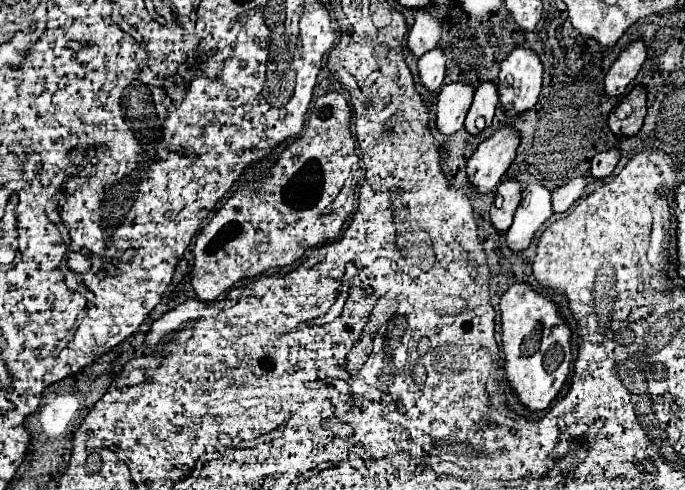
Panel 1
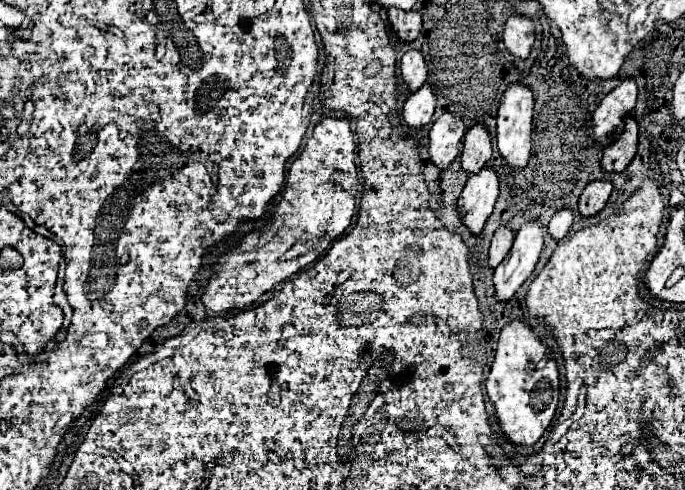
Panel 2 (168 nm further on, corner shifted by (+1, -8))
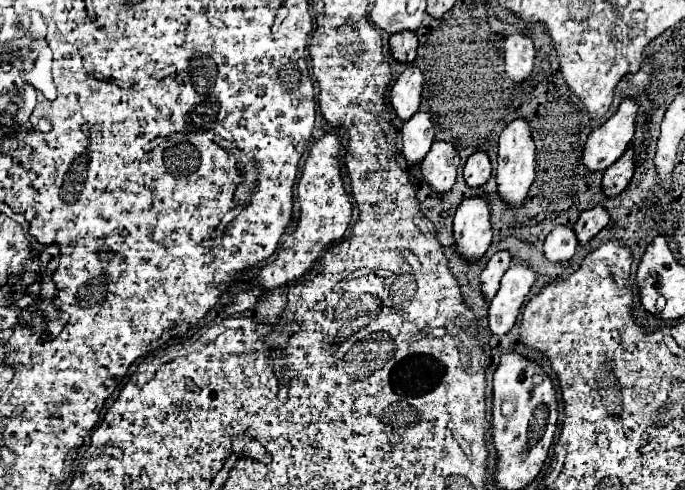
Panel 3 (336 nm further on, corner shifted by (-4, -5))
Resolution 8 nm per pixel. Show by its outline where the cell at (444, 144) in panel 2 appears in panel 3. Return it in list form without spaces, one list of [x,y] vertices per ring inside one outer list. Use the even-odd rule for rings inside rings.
[[[434,141],[432,149],[424,157],[420,169],[422,179],[428,183],[432,193],[448,193],[456,181],[460,155],[452,143]]]

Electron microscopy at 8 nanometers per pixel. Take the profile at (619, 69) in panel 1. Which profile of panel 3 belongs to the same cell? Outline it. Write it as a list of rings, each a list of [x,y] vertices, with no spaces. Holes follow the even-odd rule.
[[[624,99],[618,111],[602,125],[598,125],[584,145],[584,165],[588,171],[604,171],[622,157],[622,151],[630,145],[634,135],[638,103]]]

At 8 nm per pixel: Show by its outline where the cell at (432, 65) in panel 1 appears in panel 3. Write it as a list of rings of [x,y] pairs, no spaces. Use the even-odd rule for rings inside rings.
[[[418,111],[410,121],[402,125],[402,155],[408,165],[416,165],[424,159],[426,151],[434,143],[434,125],[430,115]]]

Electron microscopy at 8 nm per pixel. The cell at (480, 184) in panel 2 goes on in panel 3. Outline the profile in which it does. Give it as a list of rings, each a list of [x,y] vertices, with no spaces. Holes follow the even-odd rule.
[[[472,197],[460,203],[454,215],[454,249],[470,263],[484,257],[492,241],[492,227],[488,219],[488,199]]]

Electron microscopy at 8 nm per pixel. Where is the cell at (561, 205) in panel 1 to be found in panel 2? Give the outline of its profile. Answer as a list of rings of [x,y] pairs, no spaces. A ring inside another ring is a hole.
[[[561,208],[561,210],[557,210],[557,212],[551,216],[549,226],[547,226],[547,232],[549,232],[555,240],[561,240],[561,238],[567,236],[571,224],[573,224],[573,210]]]

